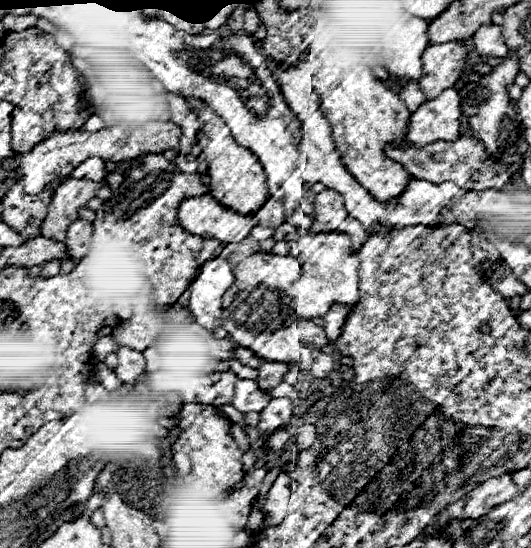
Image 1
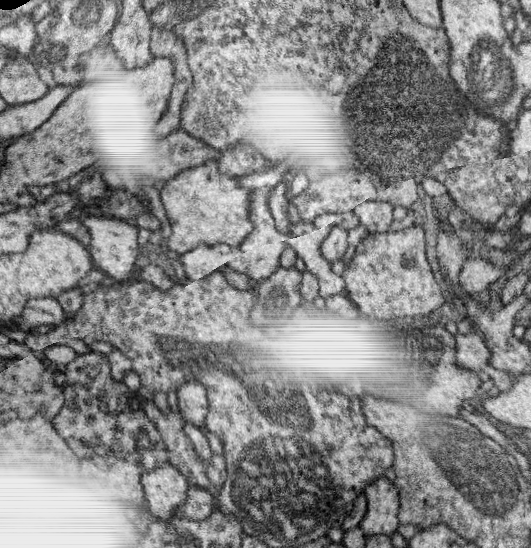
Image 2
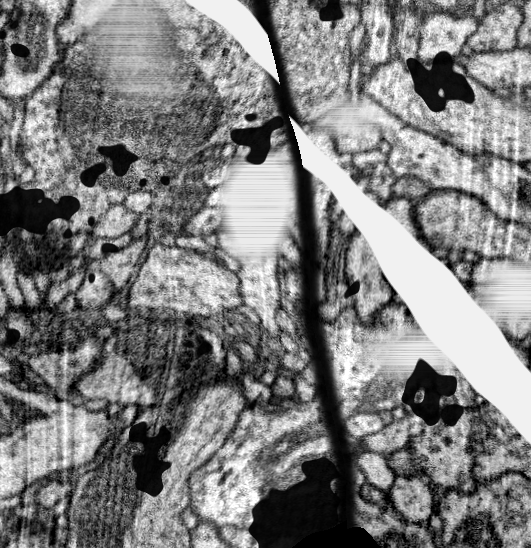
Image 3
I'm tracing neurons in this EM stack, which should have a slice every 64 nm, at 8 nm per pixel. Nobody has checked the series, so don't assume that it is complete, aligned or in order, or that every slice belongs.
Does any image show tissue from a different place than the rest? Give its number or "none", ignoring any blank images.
none

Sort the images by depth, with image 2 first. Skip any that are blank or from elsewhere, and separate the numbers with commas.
2, 3, 1

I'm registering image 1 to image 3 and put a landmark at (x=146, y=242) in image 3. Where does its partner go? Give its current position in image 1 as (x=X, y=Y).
(x=253, y=479)

